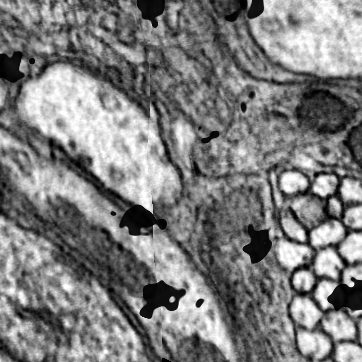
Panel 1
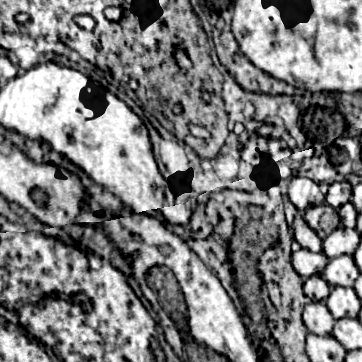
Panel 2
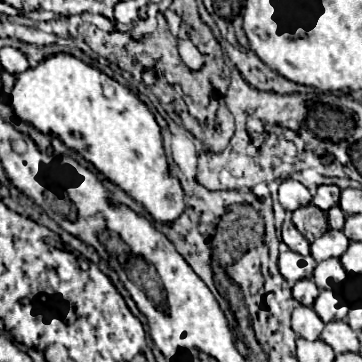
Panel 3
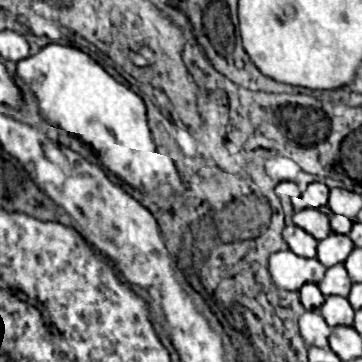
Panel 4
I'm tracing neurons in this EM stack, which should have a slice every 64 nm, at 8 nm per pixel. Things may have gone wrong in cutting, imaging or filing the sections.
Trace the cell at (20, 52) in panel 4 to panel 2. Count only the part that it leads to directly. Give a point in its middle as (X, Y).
(0, 68)

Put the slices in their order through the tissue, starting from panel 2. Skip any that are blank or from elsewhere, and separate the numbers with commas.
2, 3, 1, 4

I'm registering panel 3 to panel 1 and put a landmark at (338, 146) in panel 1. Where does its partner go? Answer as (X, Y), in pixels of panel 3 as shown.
(339, 158)

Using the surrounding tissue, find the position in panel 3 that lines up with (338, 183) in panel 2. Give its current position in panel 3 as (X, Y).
(327, 186)

